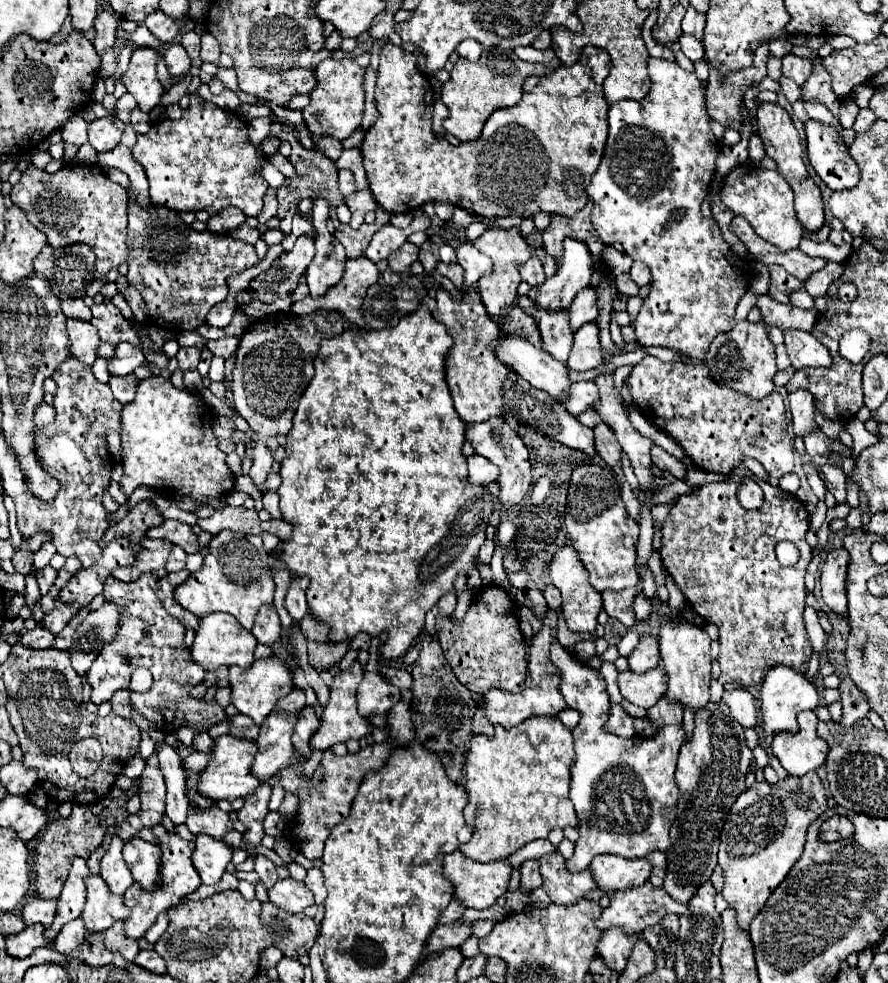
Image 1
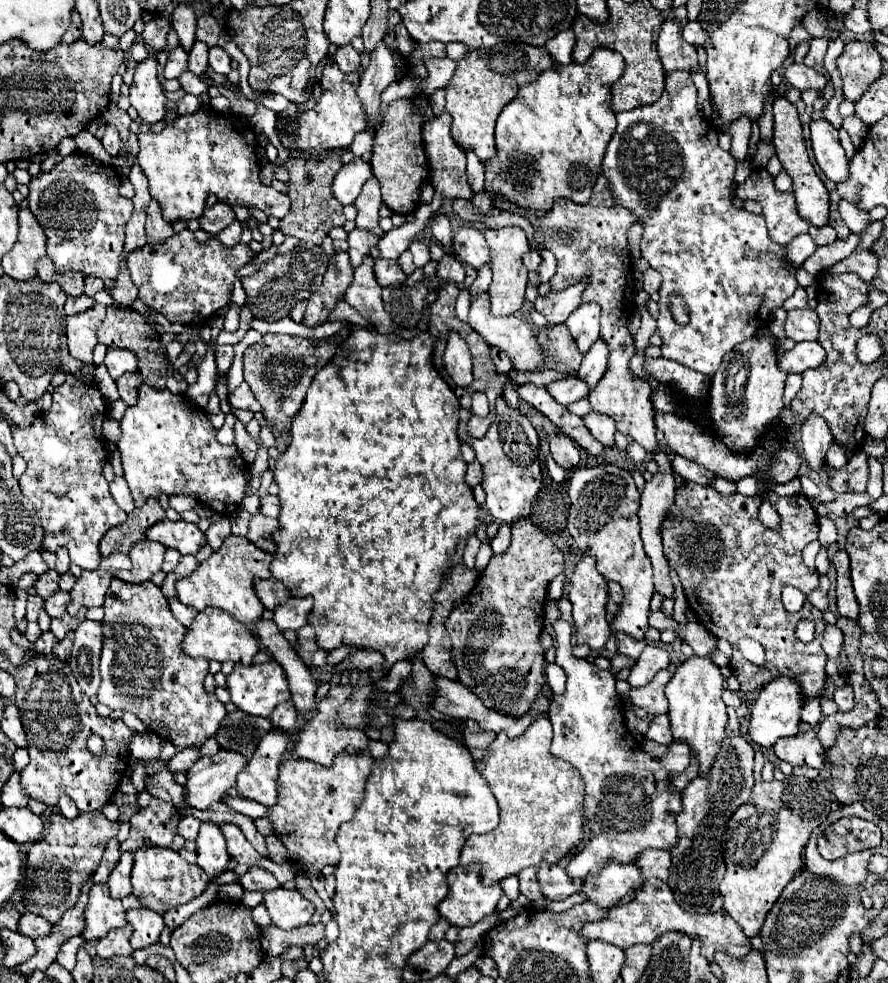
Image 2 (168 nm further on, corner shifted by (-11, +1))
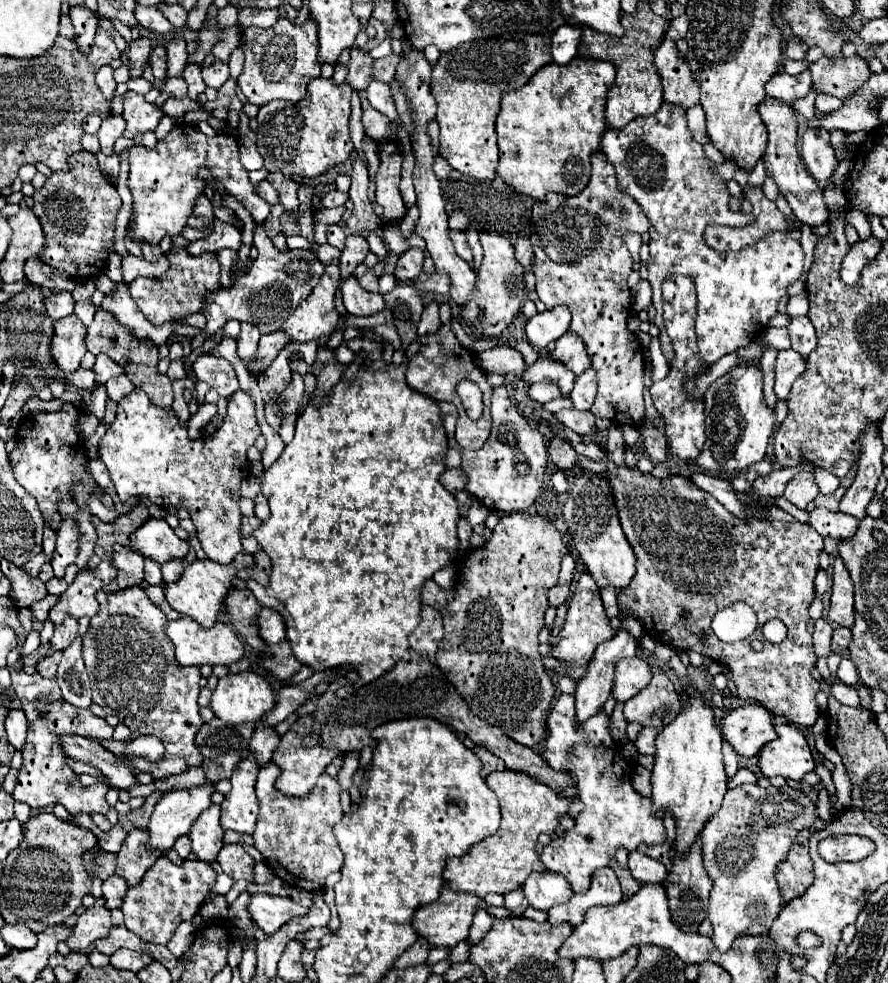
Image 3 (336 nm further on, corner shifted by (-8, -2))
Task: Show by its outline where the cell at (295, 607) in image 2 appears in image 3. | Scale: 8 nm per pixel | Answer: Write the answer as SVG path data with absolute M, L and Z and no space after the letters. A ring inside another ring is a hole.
M261 607L257 615L257 627L259 627L261 639L265 639L267 643L281 643L285 639L283 617L269 607Z

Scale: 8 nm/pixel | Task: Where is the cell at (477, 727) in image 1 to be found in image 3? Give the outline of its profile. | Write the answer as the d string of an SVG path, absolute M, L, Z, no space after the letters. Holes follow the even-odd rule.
M477 745L473 751L481 759L481 763L483 763L483 769L481 769L483 777L487 777L493 771L505 771L505 763L501 763L501 759L497 759L497 755L493 755L489 749Z

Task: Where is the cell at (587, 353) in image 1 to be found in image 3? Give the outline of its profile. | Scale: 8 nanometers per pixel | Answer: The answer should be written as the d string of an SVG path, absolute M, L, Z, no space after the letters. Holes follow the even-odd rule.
M587 369L583 375L575 379L575 387L571 391L573 407L579 411L589 411L597 393L597 377L593 369Z

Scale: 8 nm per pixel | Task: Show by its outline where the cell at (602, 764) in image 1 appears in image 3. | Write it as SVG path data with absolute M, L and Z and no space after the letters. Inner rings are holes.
M559 695L547 719L545 759L553 769L571 769L575 773L579 799L585 805L575 827L565 835L555 837L555 841L551 839L551 843L537 853L547 871L559 873L569 881L573 893L585 893L593 871L607 867L619 847L635 851L639 843L661 845L667 839L663 817L653 815L651 801L631 787L629 763L623 759L619 745L613 743L609 735L609 717L603 711L577 727L575 697ZM569 747L573 747L573 753L569 753Z

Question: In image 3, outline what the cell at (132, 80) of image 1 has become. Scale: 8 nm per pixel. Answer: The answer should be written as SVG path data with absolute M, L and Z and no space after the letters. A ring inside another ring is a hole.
M127 91L123 95L123 119L127 121L127 129L123 137L135 139L141 133L155 131L157 123L165 115L161 109L157 109L153 103L147 103L143 95L137 95L133 91Z

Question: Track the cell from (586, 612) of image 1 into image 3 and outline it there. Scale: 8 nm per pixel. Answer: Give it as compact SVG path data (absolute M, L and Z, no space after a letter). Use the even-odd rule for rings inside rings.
M583 573L581 579L575 585L571 603L569 603L569 613L565 619L565 625L559 633L559 641L551 647L551 655L565 663L565 665L579 665L579 667L587 667L589 659L593 657L593 651L597 649L599 643L603 643L605 639L613 637L613 627L609 625L609 617L605 615L601 597L599 597L599 587L593 581L593 577L589 573Z

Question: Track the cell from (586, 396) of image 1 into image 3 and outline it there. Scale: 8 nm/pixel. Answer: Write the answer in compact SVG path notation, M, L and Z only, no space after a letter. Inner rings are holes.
M533 383L529 387L529 397L543 405L547 401L553 401L553 399L561 397L561 393L559 393L559 387L553 385L553 383Z

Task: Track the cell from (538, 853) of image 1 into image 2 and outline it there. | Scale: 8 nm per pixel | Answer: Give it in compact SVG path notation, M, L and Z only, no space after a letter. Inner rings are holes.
M516 874L504 878L500 884L502 884L502 890L506 892L506 896L508 896L510 900L516 900L516 898L518 898L520 890L518 890L518 876L516 876Z

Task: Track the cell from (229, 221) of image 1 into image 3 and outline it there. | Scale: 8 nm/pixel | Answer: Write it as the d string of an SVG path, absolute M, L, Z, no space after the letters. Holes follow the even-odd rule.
M201 195L201 199L197 199L197 203L193 207L193 213L189 215L187 225L195 227L195 229L201 229L201 227L207 227L213 219L215 219L215 215L213 215L211 201L207 199L207 195Z

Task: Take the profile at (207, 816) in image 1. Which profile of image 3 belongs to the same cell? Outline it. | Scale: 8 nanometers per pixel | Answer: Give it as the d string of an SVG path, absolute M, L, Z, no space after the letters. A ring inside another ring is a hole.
M225 845L219 855L217 861L223 869L225 875L229 875L231 879L245 879L245 881L253 881L253 867L255 867L255 859L245 853L245 849L241 845Z

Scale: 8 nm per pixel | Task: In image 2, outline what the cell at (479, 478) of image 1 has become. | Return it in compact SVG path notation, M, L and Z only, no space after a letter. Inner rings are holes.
M474 460L474 462L470 462L470 464L468 464L468 472L466 472L466 484L474 488L474 486L478 486L478 484L480 484L480 480L482 480L480 464L478 464L478 460Z

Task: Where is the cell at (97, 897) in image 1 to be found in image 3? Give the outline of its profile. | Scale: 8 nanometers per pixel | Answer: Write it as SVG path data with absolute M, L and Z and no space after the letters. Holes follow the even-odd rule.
M101 897L95 901L93 907L85 909L79 915L79 919L73 927L73 935L69 935L69 939L65 943L73 953L87 953L85 949L89 949L93 945L93 941L109 935L111 925L113 923L111 923L109 909L105 907L105 899Z

